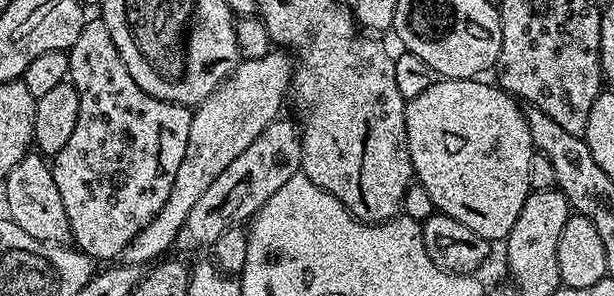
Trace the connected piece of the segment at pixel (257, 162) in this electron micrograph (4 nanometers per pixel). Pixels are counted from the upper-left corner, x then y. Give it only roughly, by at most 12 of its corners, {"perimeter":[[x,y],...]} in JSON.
{"perimeter":[[277,119],[206,187],[175,248],[211,247],[300,167]]}

